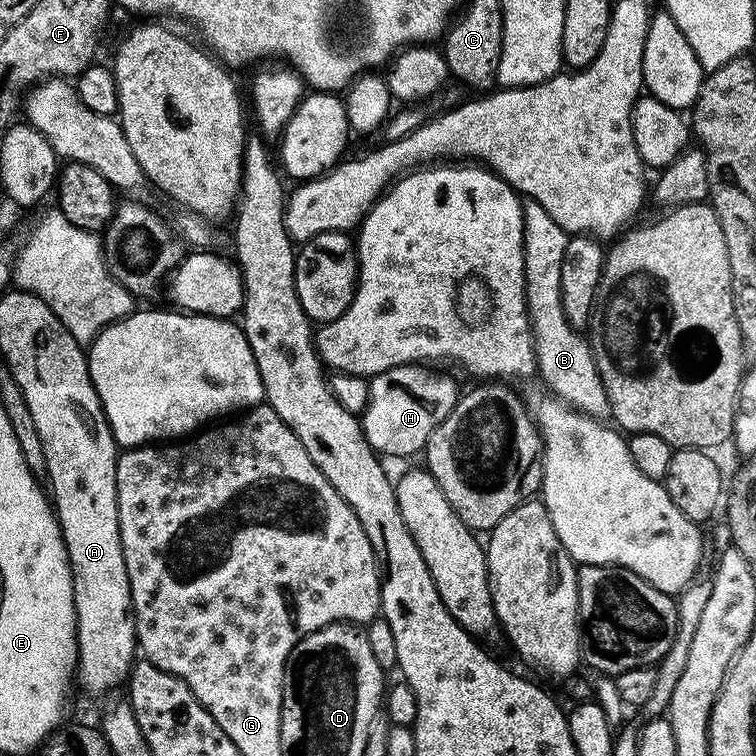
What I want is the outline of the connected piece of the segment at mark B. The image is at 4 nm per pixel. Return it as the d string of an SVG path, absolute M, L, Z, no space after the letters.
M525 199L524 206L524 285L528 291L528 318L532 322L532 345L536 348L536 371L539 379L544 379L548 383L547 391L555 396L557 400L564 401L569 408L576 409L577 412L584 412L587 416L604 418L609 415L608 399L606 398L606 390L602 386L602 378L598 374L598 366L592 357L592 345L587 339L584 340L577 329L570 326L570 322L566 318L566 310L562 310L562 258L566 258L566 242L569 238L569 233L562 230L562 226L558 226L558 222L554 222L554 218L550 218L550 214L546 214L546 210L542 210L542 206L538 206L538 202Z

